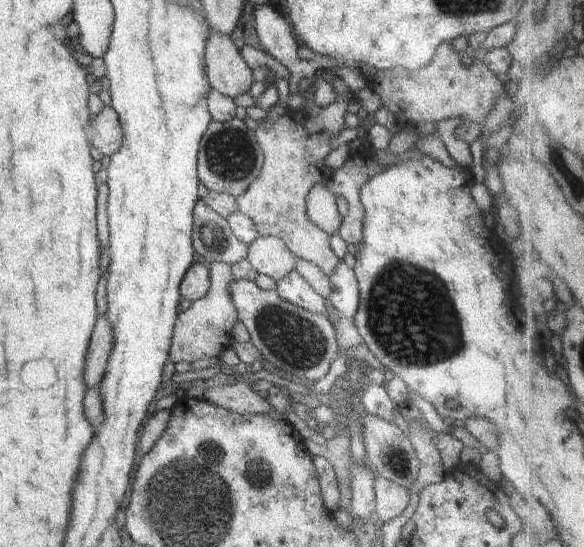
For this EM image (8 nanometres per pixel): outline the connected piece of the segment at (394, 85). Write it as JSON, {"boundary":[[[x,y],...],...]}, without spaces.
{"boundary":[[[450,42],[438,45],[431,63],[417,71],[402,67],[381,71],[366,63],[357,66],[360,66],[367,86],[380,96],[383,106],[395,115],[402,115],[418,124],[465,118],[466,125],[474,122],[483,127],[486,117],[504,92],[503,82],[476,57],[473,57],[469,67],[462,64],[460,58],[463,54],[456,52]]]}

